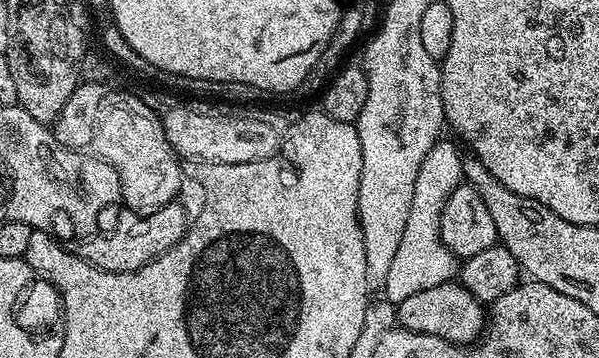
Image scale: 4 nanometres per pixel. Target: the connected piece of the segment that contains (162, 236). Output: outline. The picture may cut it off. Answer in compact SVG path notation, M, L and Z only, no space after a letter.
M78 152L75 156L69 156L69 160L81 160L81 164L77 164L77 168L73 168L73 180L69 180L68 193L60 201L58 219L51 222L48 231L64 242L69 251L79 258L108 272L134 272L147 262L154 260L156 256L165 253L184 234L187 227L187 216L185 220L185 212L180 208L180 203L171 203L166 208L160 208L158 212L147 217L138 216L122 200L121 179L111 165L97 160L94 156L84 156L82 152Z

